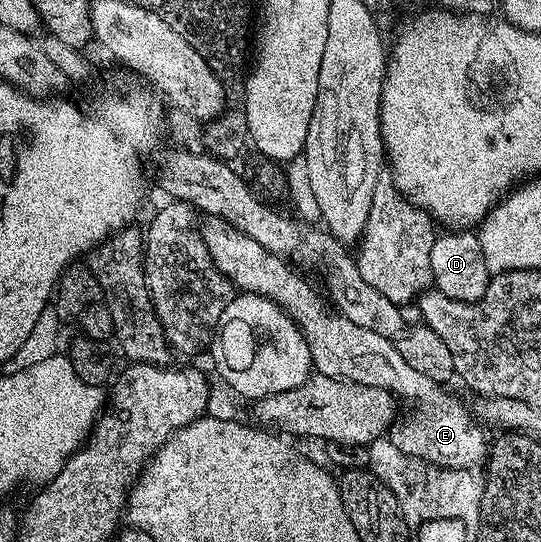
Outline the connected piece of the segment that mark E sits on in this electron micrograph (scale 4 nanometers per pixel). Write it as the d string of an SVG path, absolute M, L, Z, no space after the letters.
M207 215L204 222L200 224L202 241L206 243L208 254L214 260L214 265L218 267L226 277L230 279L231 284L239 293L249 294L251 296L263 296L272 302L280 305L285 312L292 318L292 322L298 324L299 330L304 334L308 342L310 351L310 362L313 371L320 376L337 376L340 380L353 380L359 384L367 384L373 388L384 388L399 397L407 396L420 411L415 416L410 416L407 420L399 419L390 425L388 429L388 439L396 450L404 450L412 458L421 458L434 464L437 468L469 468L473 469L474 464L478 464L487 459L488 439L481 423L475 422L469 411L462 409L462 404L458 400L453 400L445 391L445 387L440 386L432 378L424 378L404 358L400 358L400 350L397 343L388 337L380 337L375 331L366 330L361 326L356 326L348 318L339 315L337 311L326 309L325 304L318 298L315 290L306 282L305 278L298 272L293 272L289 268L287 261L281 256L276 256L264 250L260 242L256 242L245 233L233 228L226 223L222 216Z

